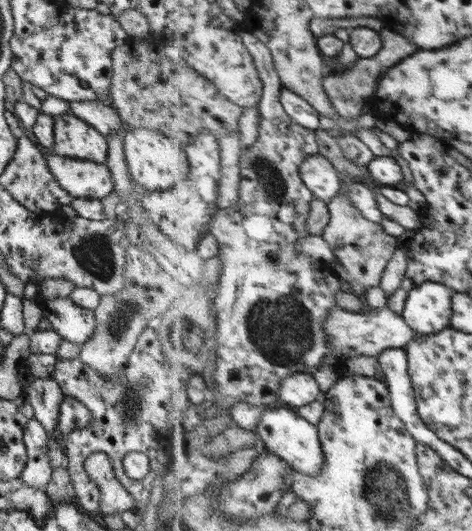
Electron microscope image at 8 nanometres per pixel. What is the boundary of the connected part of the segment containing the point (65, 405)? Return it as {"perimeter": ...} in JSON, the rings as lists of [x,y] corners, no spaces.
{"perimeter":[[[63,395],[63,400],[59,403],[54,440],[63,447],[64,451],[62,441],[66,433],[73,429],[86,427],[89,421],[90,412],[87,407],[83,406],[81,402]]]}

